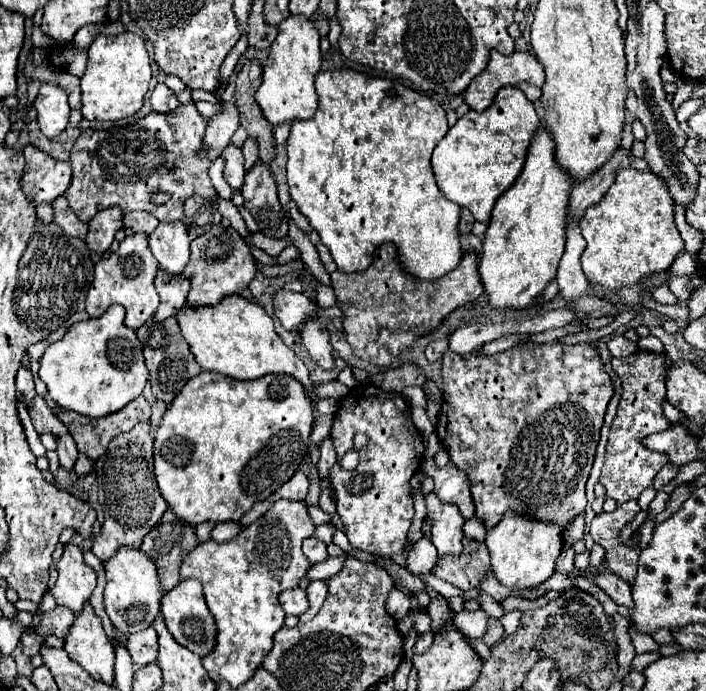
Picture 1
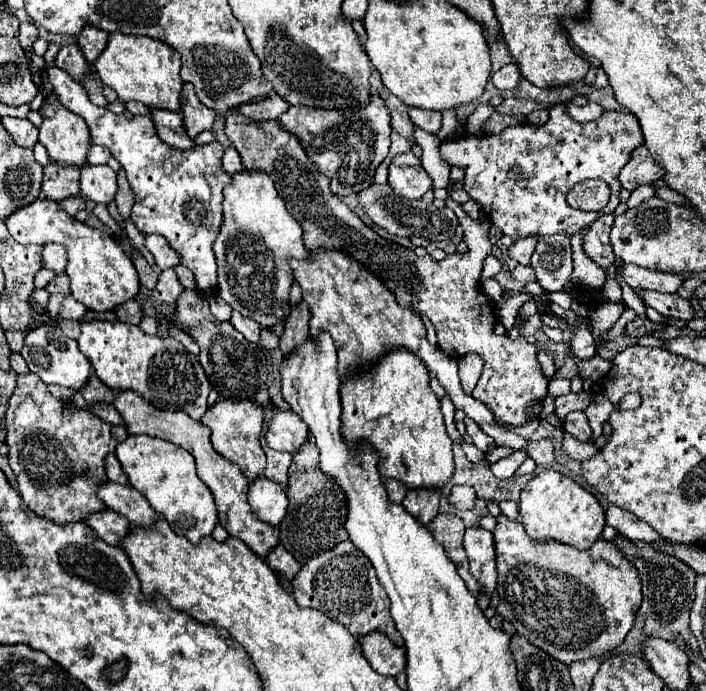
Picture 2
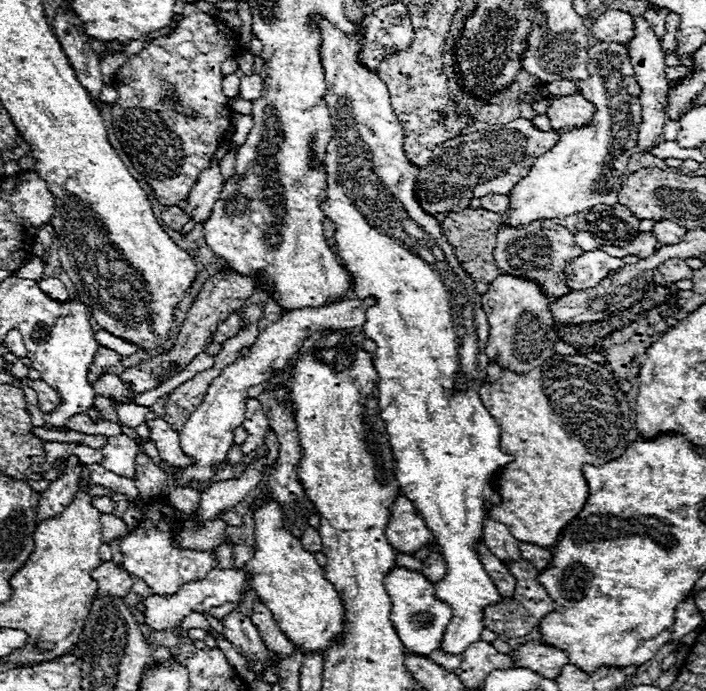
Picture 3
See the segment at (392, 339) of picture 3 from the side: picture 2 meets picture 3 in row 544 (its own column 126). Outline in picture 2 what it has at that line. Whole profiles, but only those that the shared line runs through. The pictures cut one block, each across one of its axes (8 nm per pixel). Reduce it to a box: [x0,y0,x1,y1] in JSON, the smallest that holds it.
[116,436,218,544]

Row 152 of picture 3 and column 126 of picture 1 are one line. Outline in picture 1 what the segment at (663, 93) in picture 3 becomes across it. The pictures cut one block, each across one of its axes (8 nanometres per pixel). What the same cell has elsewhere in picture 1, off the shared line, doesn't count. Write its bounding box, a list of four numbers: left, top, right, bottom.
[126,628,158,666]

